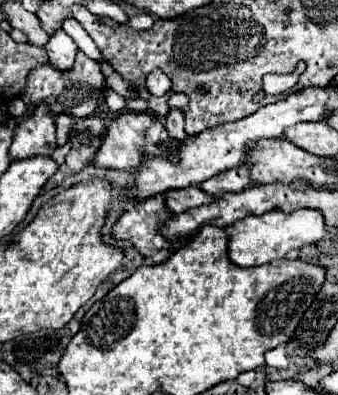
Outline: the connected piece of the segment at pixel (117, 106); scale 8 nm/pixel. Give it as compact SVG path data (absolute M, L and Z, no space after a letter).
M107 88L107 94L105 94L105 102L109 106L111 112L119 112L119 110L125 110L125 98L119 96L117 92L113 92L111 88Z

